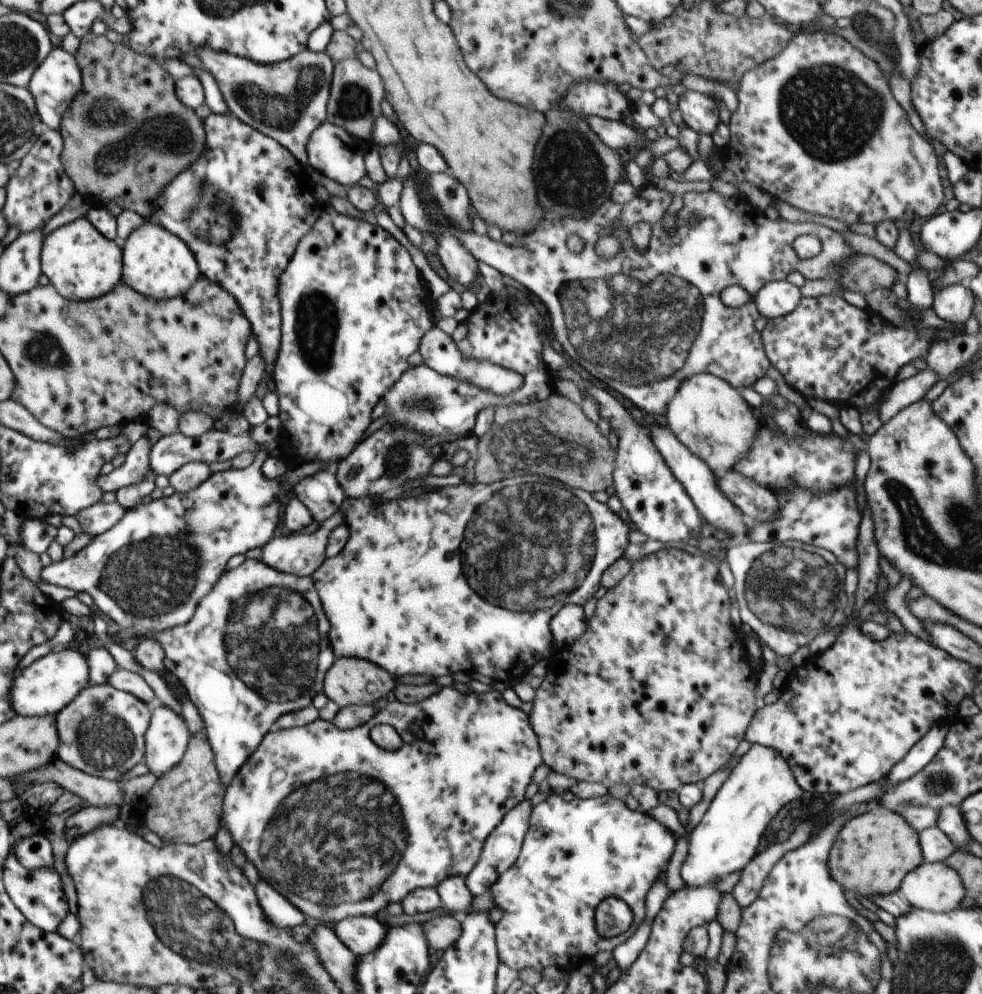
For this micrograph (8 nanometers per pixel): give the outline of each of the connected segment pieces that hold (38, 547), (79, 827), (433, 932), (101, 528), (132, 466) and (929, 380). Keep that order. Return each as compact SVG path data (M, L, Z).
M24 519L19 531L21 546L38 556L47 553L48 546L55 540L56 527L37 519Z
M86 807L74 812L66 820L66 838L72 840L74 837L84 833L92 833L103 825L114 823L119 818L118 807Z
M452 915L436 916L422 924L428 945L436 950L444 950L455 944L461 936L462 926Z
M99 501L93 507L79 511L76 516L80 523L82 533L98 535L113 528L124 516L128 509L124 509L117 503Z
M147 436L141 437L131 446L126 454L126 462L120 468L114 468L107 476L102 476L97 483L105 492L117 492L120 488L143 482L151 472L149 453L151 445Z
M932 370L914 374L908 380L898 382L885 398L879 408L879 418L882 423L889 422L898 412L925 398L929 389L940 379Z

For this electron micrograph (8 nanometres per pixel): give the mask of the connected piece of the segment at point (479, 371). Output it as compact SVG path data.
M436 325L421 339L419 352L424 359L424 366L429 367L432 371L441 376L467 382L472 386L477 386L480 390L492 392L496 396L509 396L512 392L517 392L523 384L523 377L515 371L510 371L485 359L464 357L451 336L442 332Z

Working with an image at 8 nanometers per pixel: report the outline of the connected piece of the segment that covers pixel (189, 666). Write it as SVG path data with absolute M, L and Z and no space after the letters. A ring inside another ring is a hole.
M246 560L238 568L226 572L226 576L218 580L218 588L214 586L214 592L210 592L210 596L206 596L206 600L201 602L202 608L194 612L194 620L153 636L161 642L165 650L164 670L169 671L177 682L180 682L185 694L198 709L204 721L203 736L207 738L216 754L216 768L220 774L221 784L228 785L242 764L258 749L264 736L273 730L278 719L284 714L294 713L312 705L314 696L323 691L326 672L337 657L328 638L328 632L331 632L330 624L323 612L311 576L298 577L276 571L260 560ZM232 602L254 602L256 606L250 612L248 606L242 604L232 606Z

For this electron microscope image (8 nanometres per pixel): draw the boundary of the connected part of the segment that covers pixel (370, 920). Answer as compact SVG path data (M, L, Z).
M358 916L340 920L333 932L344 946L358 956L374 951L383 942L388 928L374 917Z

